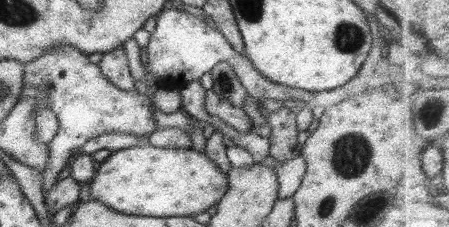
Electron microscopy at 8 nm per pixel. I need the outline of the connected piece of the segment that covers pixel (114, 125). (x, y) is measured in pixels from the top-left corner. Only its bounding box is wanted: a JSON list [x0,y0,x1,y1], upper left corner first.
[23,46,156,197]

